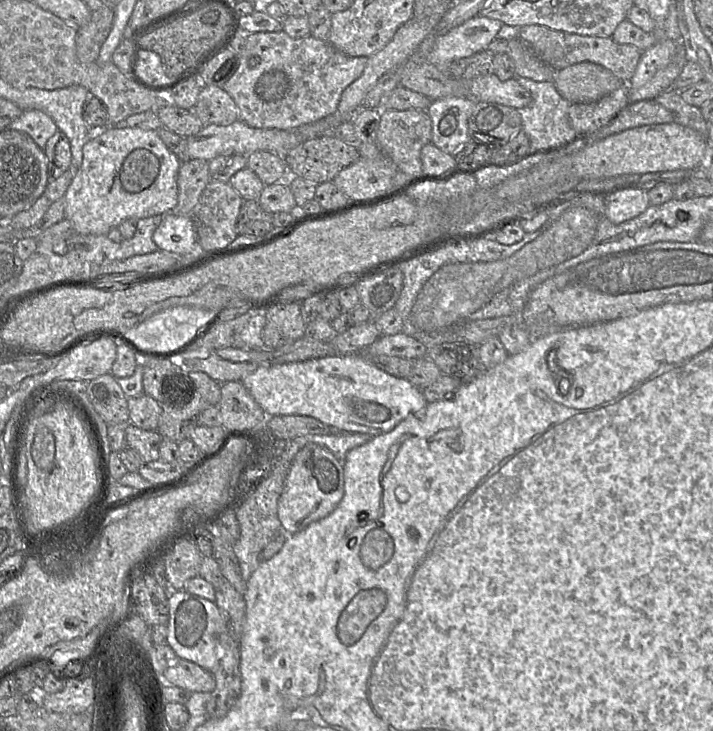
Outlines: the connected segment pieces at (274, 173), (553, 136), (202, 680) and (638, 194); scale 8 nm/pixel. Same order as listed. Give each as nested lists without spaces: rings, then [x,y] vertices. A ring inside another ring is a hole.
[[[255,151],[247,155],[247,167],[263,182],[271,185],[287,178],[287,165],[281,155]]]
[[[515,77],[517,82],[531,94],[531,103],[517,109],[522,120],[522,131],[526,133],[530,142],[530,151],[548,148],[563,147],[576,138],[577,134],[571,127],[568,118],[570,102],[564,99],[552,82],[538,82],[529,78]]]
[[[176,658],[163,674],[165,684],[174,685],[189,692],[212,692],[216,682],[213,674],[196,663]]]
[[[640,187],[623,189],[605,198],[606,217],[614,224],[637,217],[649,206],[648,192]]]

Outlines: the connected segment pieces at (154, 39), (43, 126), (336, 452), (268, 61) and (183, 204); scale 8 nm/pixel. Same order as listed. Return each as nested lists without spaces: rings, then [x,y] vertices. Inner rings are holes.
[[[217,2],[202,3],[192,12],[177,17],[144,35],[139,40],[141,49],[155,52],[161,58],[164,72],[174,80],[190,70],[210,51],[225,40],[233,24],[229,10]]]
[[[40,110],[23,111],[6,129],[25,132],[43,150],[47,141],[58,130],[53,119]]]
[[[339,432],[326,435],[305,435],[307,444],[317,444],[329,450],[339,461],[344,461],[347,453],[372,439],[372,435],[365,433]]]
[[[284,31],[256,32],[246,35],[246,45],[238,55],[238,67],[223,89],[232,97],[239,110],[239,120],[253,128],[293,130],[334,114],[342,92],[361,76],[368,57],[348,56],[328,41],[309,35],[291,38]]]
[[[203,159],[182,161],[177,176],[178,201],[171,213],[190,216],[210,181],[208,162]]]

